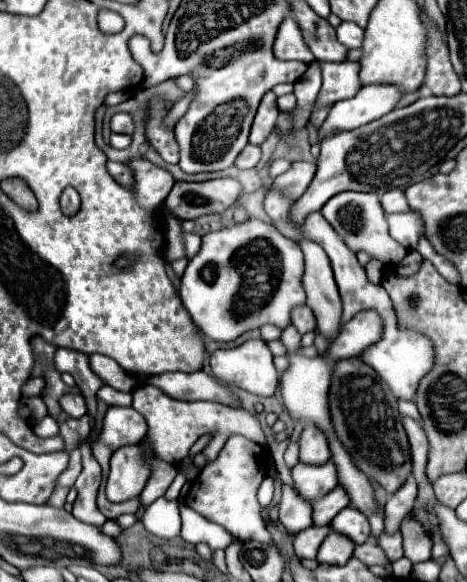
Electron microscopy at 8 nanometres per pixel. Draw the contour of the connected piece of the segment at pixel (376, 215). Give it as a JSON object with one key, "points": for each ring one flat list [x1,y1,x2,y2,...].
{"points":[[341,192,333,196,323,208,321,214,325,220,335,228,335,232,345,240,345,244,357,252,365,250,369,256,377,258,379,262,399,262,399,244,393,242,393,238,387,232,387,218,383,214,383,208,379,204,377,194,373,192]]}

